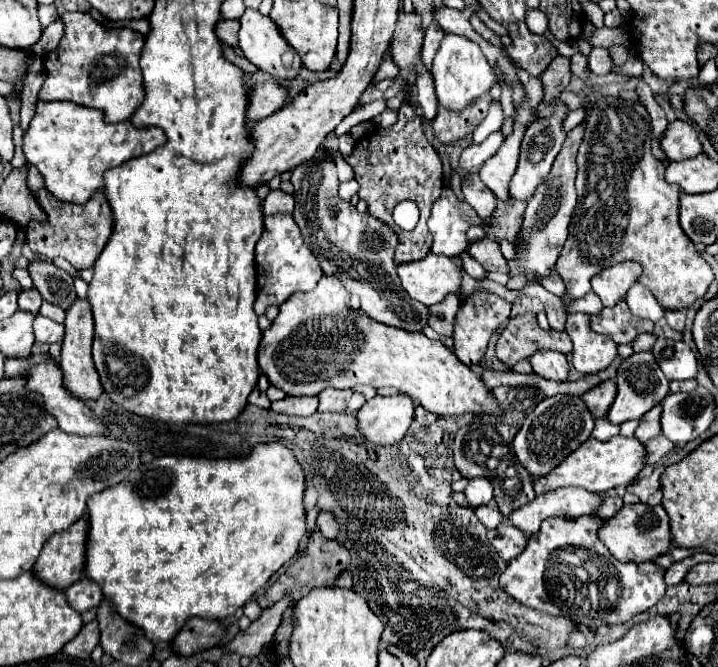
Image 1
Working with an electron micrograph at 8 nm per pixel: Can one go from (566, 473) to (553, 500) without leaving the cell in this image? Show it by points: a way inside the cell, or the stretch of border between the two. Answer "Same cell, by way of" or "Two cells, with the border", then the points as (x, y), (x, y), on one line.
Two cells, with the border (535, 496), (546, 494), (548, 491), (555, 491), (560, 487), (569, 486), (582, 487), (582, 489), (590, 493), (603, 496)

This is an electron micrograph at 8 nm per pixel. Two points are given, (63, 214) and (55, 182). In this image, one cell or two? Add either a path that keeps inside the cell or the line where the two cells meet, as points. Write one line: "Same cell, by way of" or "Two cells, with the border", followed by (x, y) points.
Two cells, with the border (33, 166), (40, 171), (46, 189), (49, 191), (49, 194), (53, 195), (53, 198), (57, 199), (57, 202), (80, 206), (87, 203), (88, 199)

